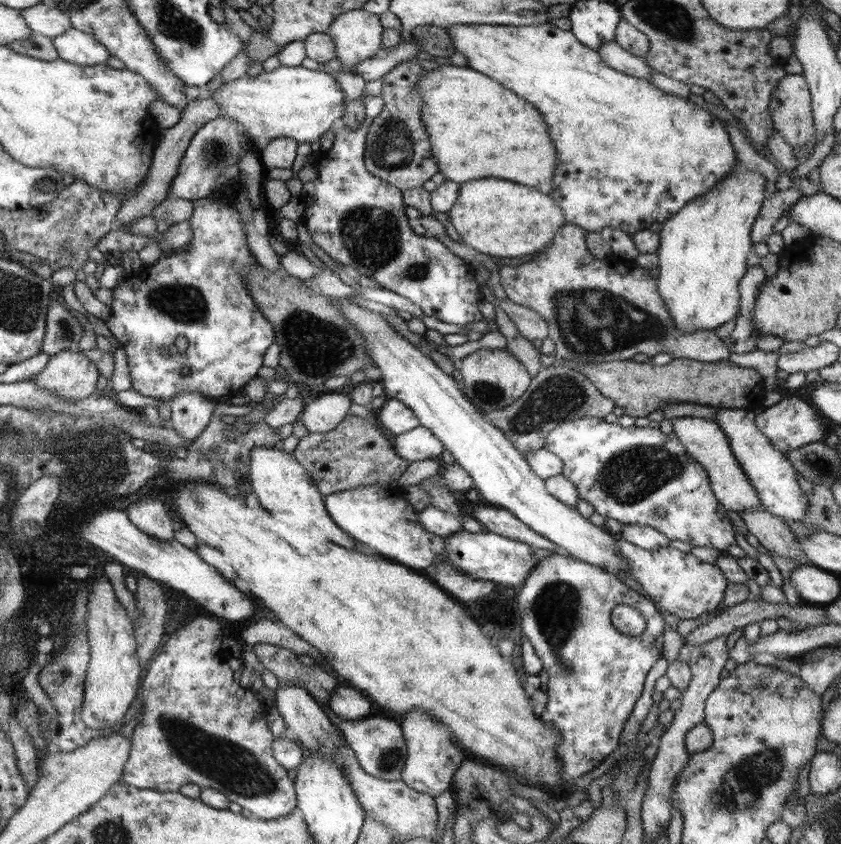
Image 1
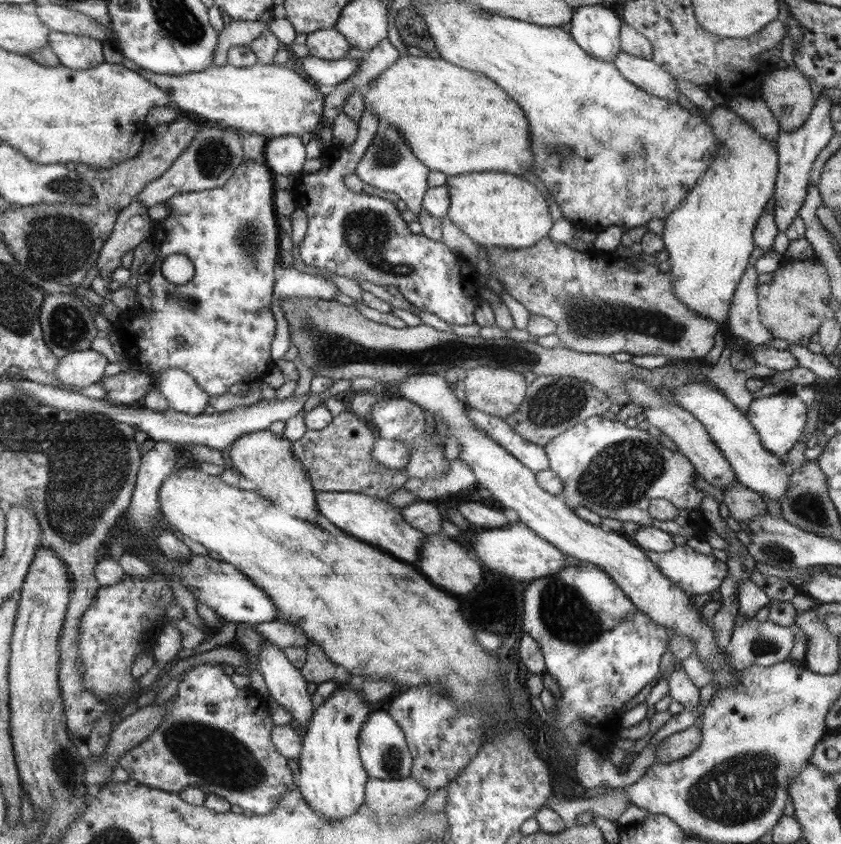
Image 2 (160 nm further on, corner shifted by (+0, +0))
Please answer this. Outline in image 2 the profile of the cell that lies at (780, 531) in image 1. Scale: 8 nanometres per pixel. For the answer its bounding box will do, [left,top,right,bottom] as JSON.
[722,481,767,524]

